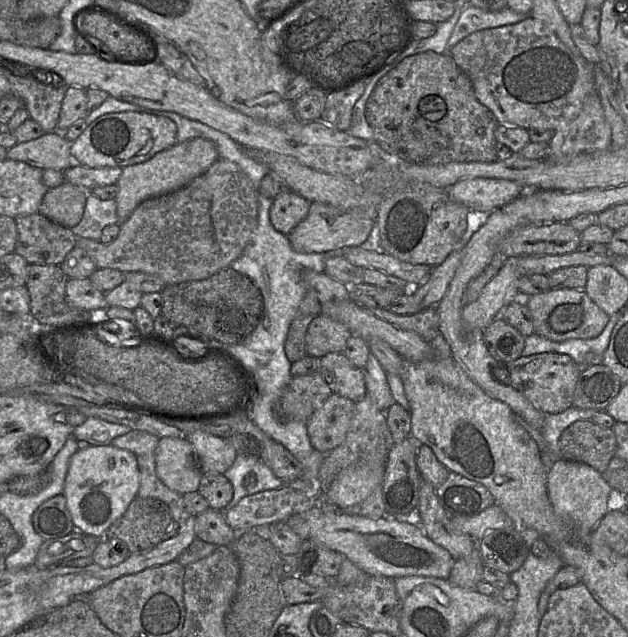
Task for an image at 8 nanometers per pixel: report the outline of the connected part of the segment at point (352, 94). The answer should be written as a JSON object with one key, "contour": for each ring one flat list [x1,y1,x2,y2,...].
{"contour":[[360,81,343,91,327,95,320,121,341,131,348,131,353,107,365,88,366,81]]}

